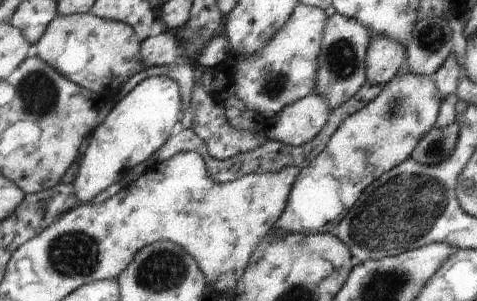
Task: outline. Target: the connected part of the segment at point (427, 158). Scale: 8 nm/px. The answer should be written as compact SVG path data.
M459 121L451 123L447 127L433 127L427 135L419 140L413 150L411 159L425 165L441 163L455 151L459 134Z

